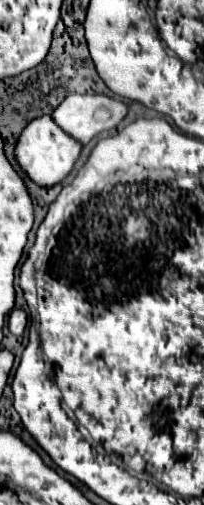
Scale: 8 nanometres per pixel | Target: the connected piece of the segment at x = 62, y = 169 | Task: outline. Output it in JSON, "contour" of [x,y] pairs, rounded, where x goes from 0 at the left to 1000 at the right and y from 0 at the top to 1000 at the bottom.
{"contour":[[[206,228],[147,240],[108,259],[78,287],[78,315],[157,358],[176,358],[206,370],[255,370],[353,339],[373,315],[392,311],[392,299],[402,299],[392,279],[353,275],[324,259],[304,259],[304,251],[284,251],[245,228]]]}

